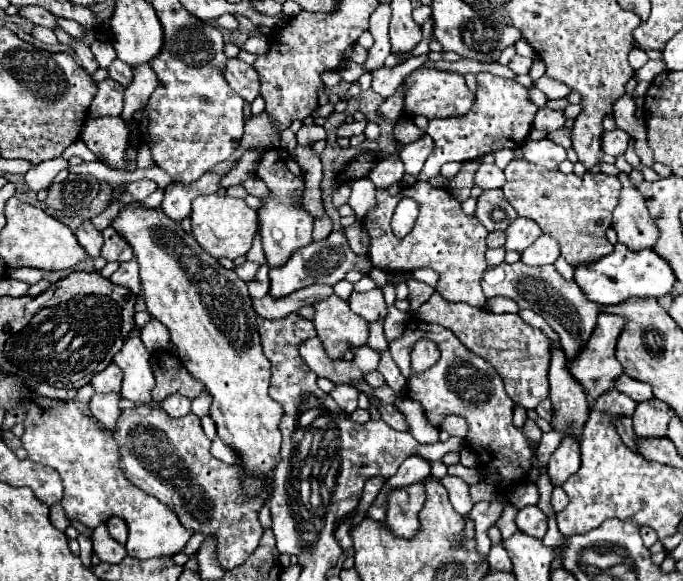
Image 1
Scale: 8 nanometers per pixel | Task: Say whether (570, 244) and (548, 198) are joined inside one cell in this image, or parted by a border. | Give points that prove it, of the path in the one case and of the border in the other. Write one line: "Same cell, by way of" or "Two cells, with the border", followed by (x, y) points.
Same cell, by way of (564, 216)

